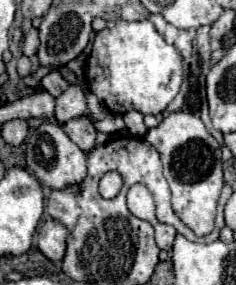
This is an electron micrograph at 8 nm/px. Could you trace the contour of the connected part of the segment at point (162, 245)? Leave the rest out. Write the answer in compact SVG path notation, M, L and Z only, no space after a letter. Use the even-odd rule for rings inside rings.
M160 222L156 224L156 244L160 250L170 250L174 236L176 236L176 230L172 226L160 224Z

